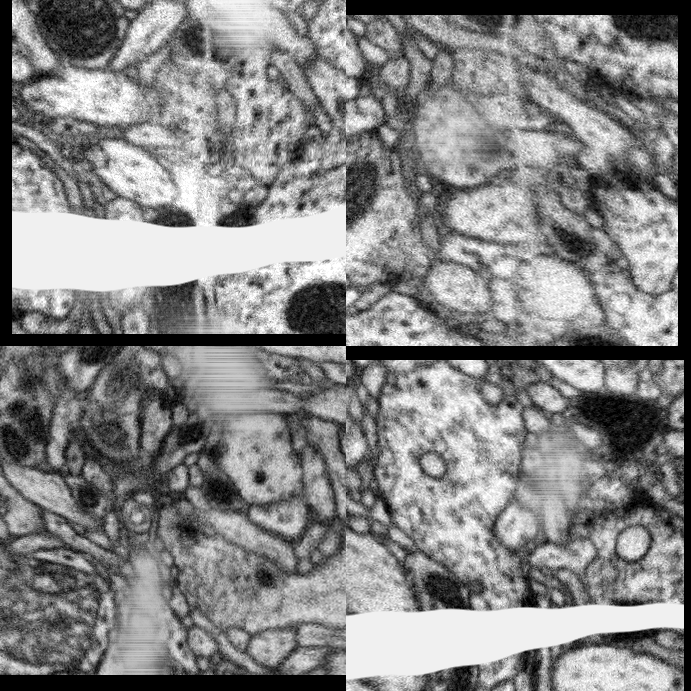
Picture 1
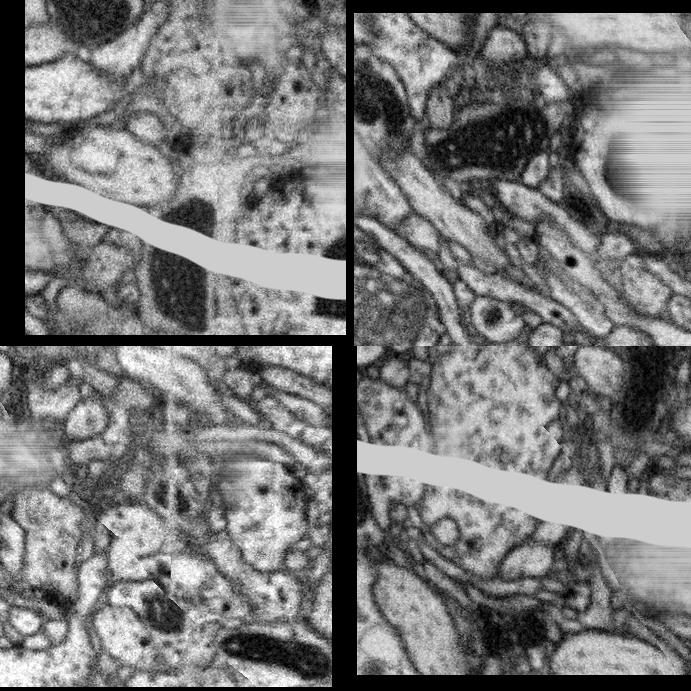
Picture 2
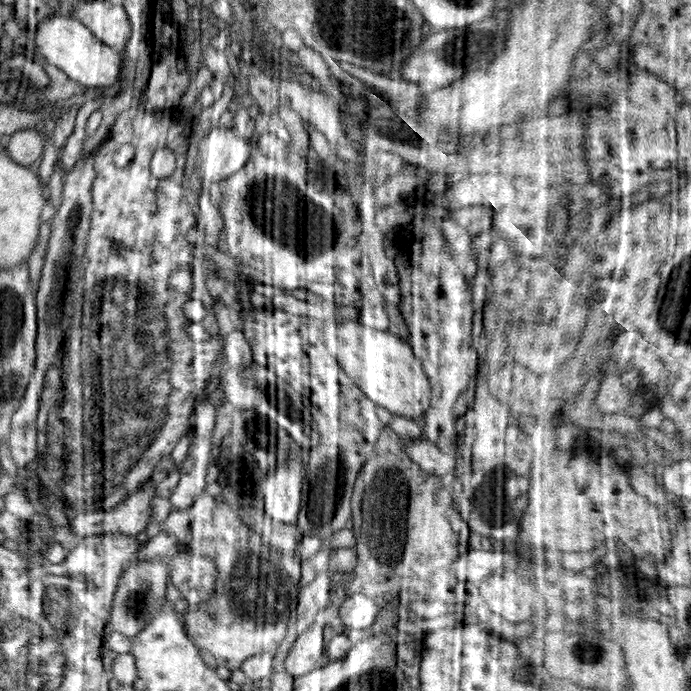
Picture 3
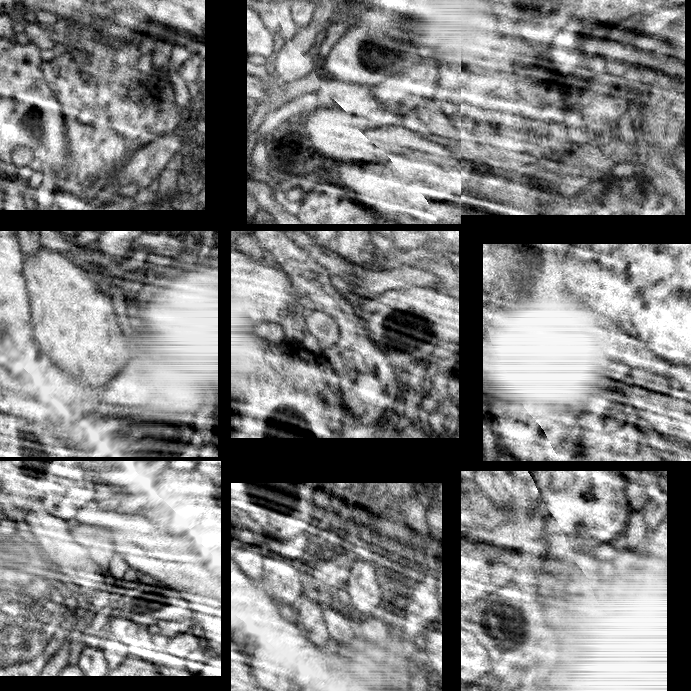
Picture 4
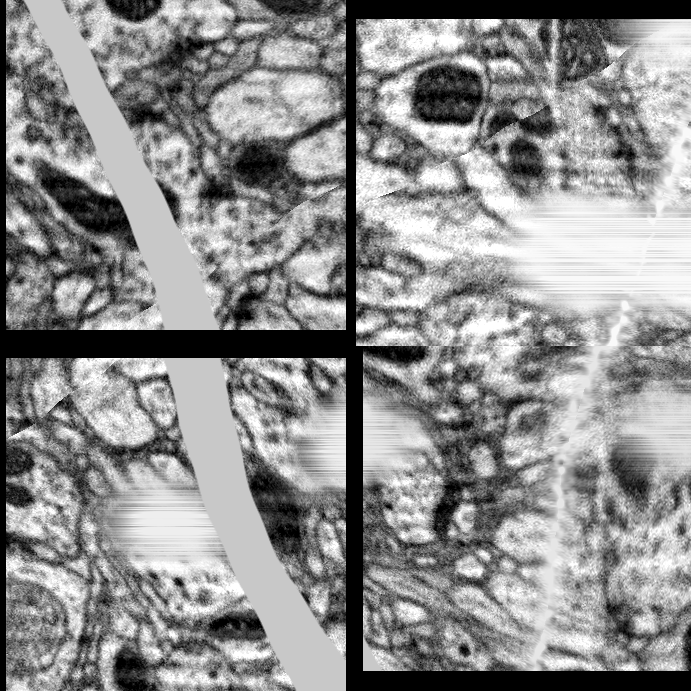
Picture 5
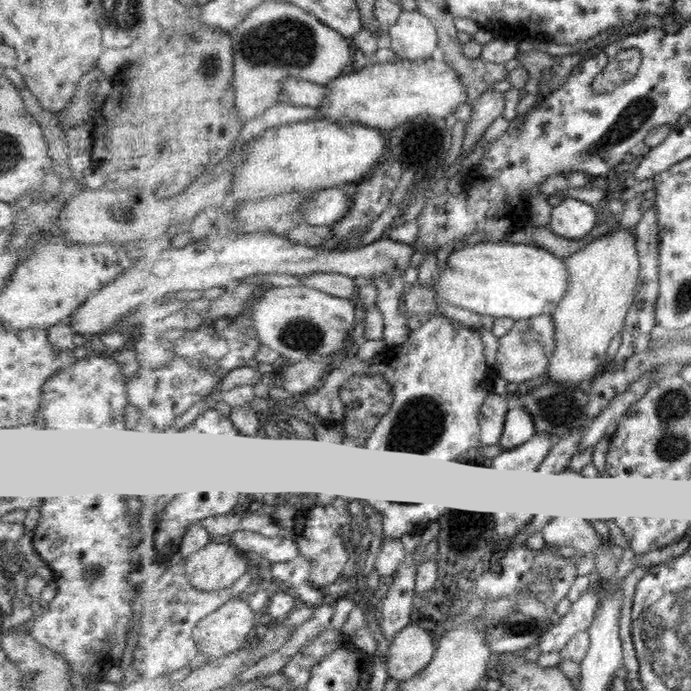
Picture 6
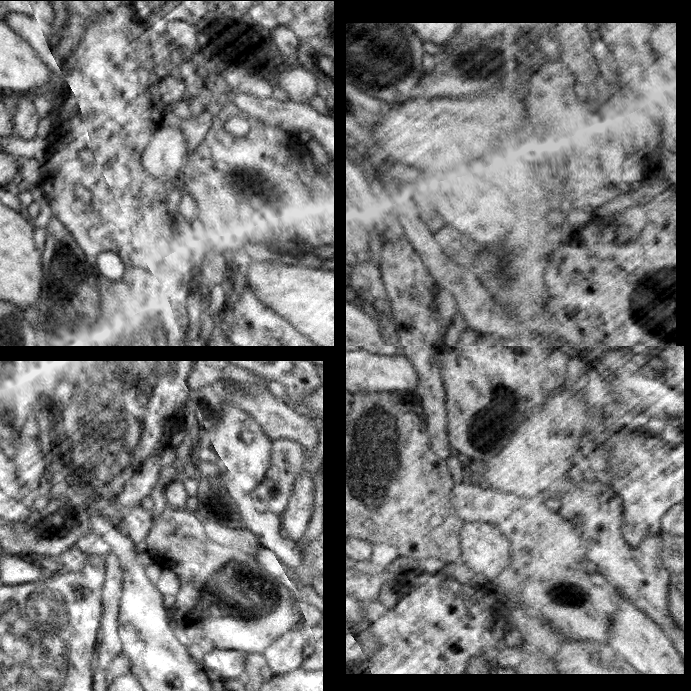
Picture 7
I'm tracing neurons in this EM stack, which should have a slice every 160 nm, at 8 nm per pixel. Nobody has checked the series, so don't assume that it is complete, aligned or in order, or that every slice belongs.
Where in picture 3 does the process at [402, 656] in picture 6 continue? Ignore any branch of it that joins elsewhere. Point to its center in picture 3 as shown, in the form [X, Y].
[302, 658]

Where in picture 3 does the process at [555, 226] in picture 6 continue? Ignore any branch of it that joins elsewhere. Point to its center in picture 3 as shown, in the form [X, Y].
[220, 155]

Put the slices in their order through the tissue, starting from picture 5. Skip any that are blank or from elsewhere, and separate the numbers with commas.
5, 6, 4, 2, 1, 7, 3

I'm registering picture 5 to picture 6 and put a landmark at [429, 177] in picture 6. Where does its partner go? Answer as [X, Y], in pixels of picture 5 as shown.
[249, 190]

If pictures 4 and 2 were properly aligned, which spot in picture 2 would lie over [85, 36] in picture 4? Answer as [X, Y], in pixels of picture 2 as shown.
[468, 363]

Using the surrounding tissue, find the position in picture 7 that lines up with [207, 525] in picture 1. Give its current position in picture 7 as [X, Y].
[209, 544]

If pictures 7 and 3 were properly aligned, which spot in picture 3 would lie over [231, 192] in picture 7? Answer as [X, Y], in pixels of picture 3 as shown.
[265, 221]

